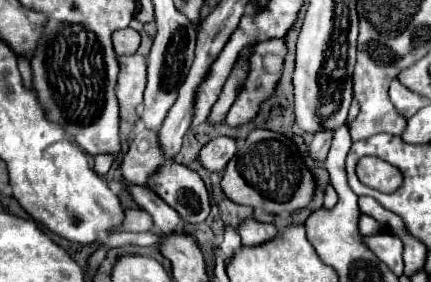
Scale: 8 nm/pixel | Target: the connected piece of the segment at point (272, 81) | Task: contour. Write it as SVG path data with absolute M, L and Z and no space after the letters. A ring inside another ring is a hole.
M267 40L267 42L259 42L251 48L251 54L249 54L249 74L243 82L243 86L239 88L237 92L237 98L227 114L227 124L229 126L241 126L245 122L249 122L253 116L257 116L257 110L259 110L259 104L271 96L271 92L275 90L279 78L281 78L281 72L283 72L283 60L285 60L285 54L287 54L287 48L285 48L285 42L283 40Z

